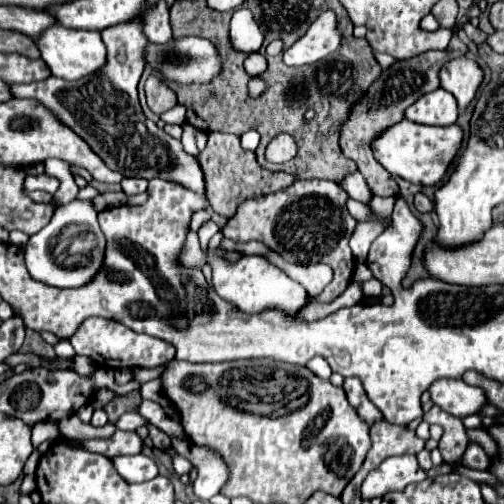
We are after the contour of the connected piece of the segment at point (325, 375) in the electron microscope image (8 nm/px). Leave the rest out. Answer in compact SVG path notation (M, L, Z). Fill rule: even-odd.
M311 360L311 362L307 362L307 368L311 368L311 372L315 376L319 376L321 380L329 380L331 374L333 374L331 366L325 360Z

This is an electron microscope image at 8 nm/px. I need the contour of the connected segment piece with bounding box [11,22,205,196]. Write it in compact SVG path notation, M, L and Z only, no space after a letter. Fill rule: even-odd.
M139 22L107 28L101 32L101 38L107 46L107 66L103 66L99 74L89 74L79 82L63 82L51 76L41 82L13 84L11 92L15 98L33 98L41 102L61 124L81 136L111 170L145 180L163 178L205 196L205 176L197 156L187 154L179 140L171 138L163 128L157 128L155 122L147 120L139 102L135 102L139 100L137 84L145 66L143 46L147 44Z

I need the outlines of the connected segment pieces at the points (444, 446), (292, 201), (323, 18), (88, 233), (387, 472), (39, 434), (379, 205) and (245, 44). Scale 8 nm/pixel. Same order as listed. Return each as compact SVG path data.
M433 406L427 414L423 414L423 420L429 424L439 424L443 428L443 436L439 440L439 450L441 450L443 460L447 464L455 466L461 460L461 456L469 444L465 426L461 424L461 420L455 416L449 416L439 406Z
M295 180L285 190L239 204L237 214L223 228L225 238L241 244L249 240L261 240L271 250L279 252L287 262L293 258L301 264L325 262L333 268L333 282L319 294L309 296L307 304L333 302L349 284L355 270L355 258L349 248L349 238L357 226L357 220L347 210L347 192L329 180Z
M333 10L321 12L321 16L309 26L305 36L297 40L283 54L287 66L303 66L324 60L341 46L341 32L337 28L337 16Z
M73 200L59 206L51 222L33 234L25 246L25 262L29 274L49 286L67 288L83 286L99 270L105 250L105 238L97 224L97 210L91 200Z
M391 456L367 474L361 484L361 496L365 500L383 496L387 492L403 490L407 484L421 482L423 478L427 478L427 472L419 468L415 456Z
M37 422L31 429L31 440L34 449L45 441L54 441L57 434L59 434L59 428L57 428L55 422Z
M373 196L373 200L369 202L369 206L375 208L375 214L385 214L385 216L391 216L393 212L393 204L399 196L393 196L393 198L379 198L379 196Z
M239 8L233 13L229 37L233 48L243 52L257 52L263 44L263 32L248 8Z

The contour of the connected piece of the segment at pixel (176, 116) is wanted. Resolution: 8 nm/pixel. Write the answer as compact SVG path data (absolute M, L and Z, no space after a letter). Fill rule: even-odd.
M177 104L171 110L167 110L161 118L163 118L163 122L169 122L169 124L185 124L185 112L187 112L185 106Z

